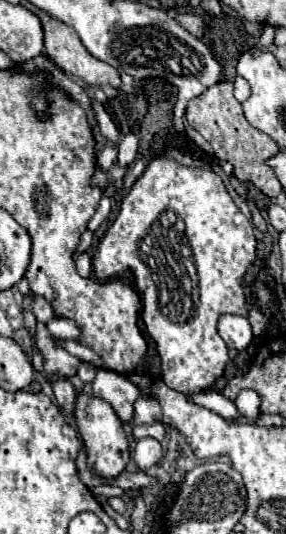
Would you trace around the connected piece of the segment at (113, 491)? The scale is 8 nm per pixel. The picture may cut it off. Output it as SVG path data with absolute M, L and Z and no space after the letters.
M93 486L91 492L93 492L93 496L105 496L105 498L123 496L125 494L125 490L119 488L119 486Z

